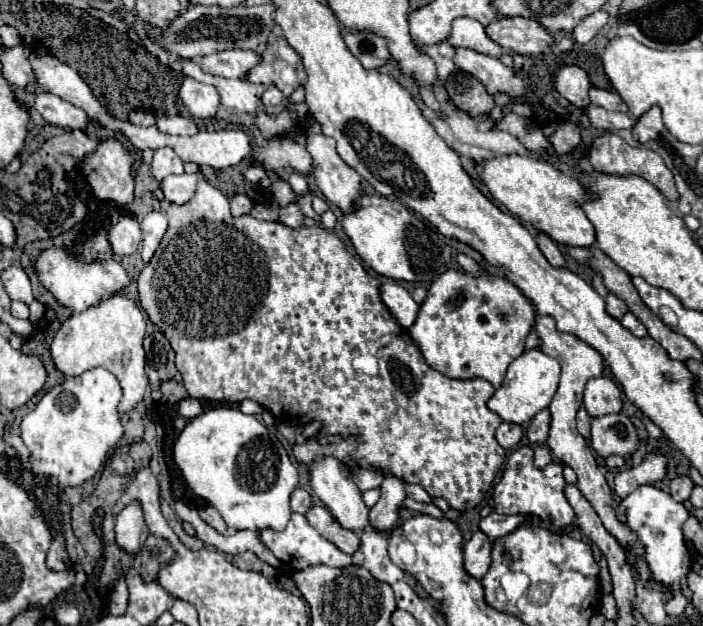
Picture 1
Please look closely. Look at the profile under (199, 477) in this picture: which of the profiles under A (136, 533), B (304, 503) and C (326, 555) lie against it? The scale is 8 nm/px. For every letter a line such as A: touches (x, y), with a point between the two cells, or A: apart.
A: apart
B: touches (289, 500)
C: touches (275, 529)

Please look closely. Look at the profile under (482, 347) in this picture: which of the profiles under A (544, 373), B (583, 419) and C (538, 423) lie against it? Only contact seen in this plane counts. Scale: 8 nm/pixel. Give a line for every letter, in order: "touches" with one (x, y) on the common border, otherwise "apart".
A: touches (508, 366)
B: apart
C: apart

